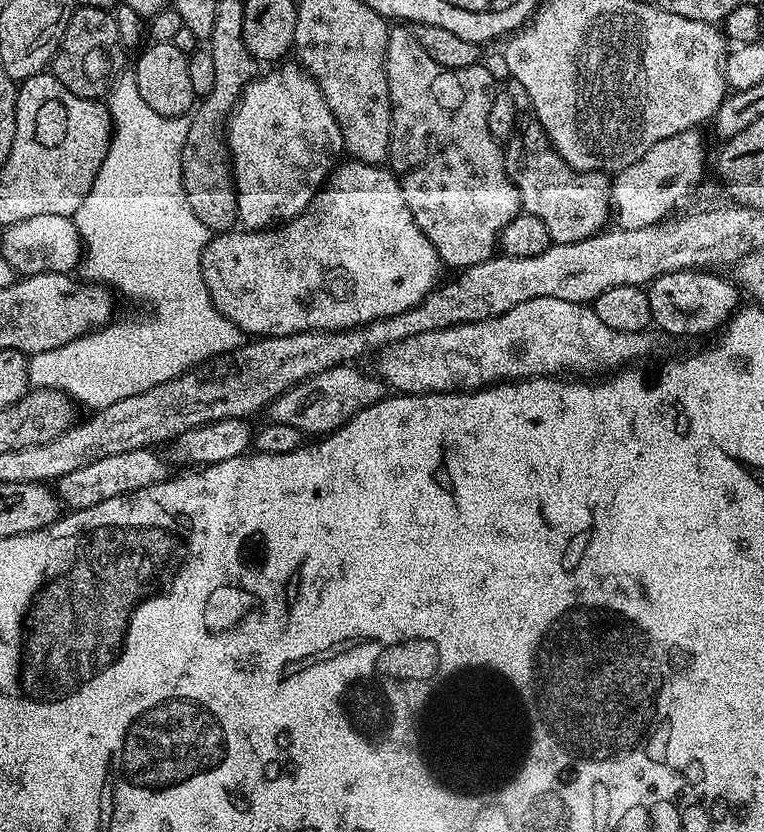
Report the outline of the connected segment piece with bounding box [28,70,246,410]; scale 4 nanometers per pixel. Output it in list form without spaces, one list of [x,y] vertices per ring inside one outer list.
[[[128,70],[128,72],[121,71],[116,79],[112,81],[112,86],[108,89],[106,97],[106,107],[112,119],[112,145],[109,146],[106,158],[94,178],[94,186],[90,190],[90,194],[86,194],[82,206],[77,210],[74,217],[76,228],[80,231],[82,269],[84,268],[83,279],[101,286],[107,286],[117,293],[120,291],[122,295],[129,296],[130,299],[137,300],[140,304],[145,304],[145,308],[141,312],[134,313],[133,316],[126,317],[125,320],[113,319],[107,324],[89,331],[88,335],[79,336],[77,340],[66,346],[58,346],[54,350],[37,352],[28,362],[28,382],[33,389],[50,389],[55,392],[63,392],[69,401],[76,403],[77,400],[78,403],[85,404],[88,410],[99,410],[118,402],[122,398],[130,398],[134,394],[142,394],[154,386],[162,386],[166,382],[176,379],[177,376],[183,376],[185,372],[195,369],[217,356],[222,356],[231,349],[240,347],[246,340],[245,333],[240,331],[240,327],[227,320],[214,306],[204,281],[202,261],[204,259],[204,248],[209,242],[210,233],[206,226],[202,226],[202,222],[198,222],[194,210],[190,210],[190,202],[186,202],[186,190],[182,186],[182,146],[186,142],[186,134],[190,123],[189,117],[187,115],[163,116],[157,114],[154,110],[150,110],[150,106],[146,106],[146,101],[142,99],[142,93],[138,90],[136,73],[132,70]]]

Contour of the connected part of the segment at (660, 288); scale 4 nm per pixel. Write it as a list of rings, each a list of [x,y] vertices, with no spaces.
[[[684,268],[680,272],[662,274],[647,285],[652,324],[672,336],[704,336],[723,329],[741,307],[742,292],[729,277],[728,281],[712,272],[715,271]]]

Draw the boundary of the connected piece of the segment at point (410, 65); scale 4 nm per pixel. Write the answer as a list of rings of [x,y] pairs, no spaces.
[[[408,26],[388,29],[388,45],[384,69],[392,103],[392,125],[387,163],[395,172],[406,206],[414,214],[422,234],[430,238],[443,265],[463,270],[492,259],[498,248],[500,232],[522,209],[518,190],[504,169],[505,149],[490,134],[486,118],[494,95],[494,81],[483,63],[462,70],[438,66],[418,42],[415,31]]]

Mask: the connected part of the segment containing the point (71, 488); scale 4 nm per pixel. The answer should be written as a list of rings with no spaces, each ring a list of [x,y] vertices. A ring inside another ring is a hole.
[[[139,448],[122,454],[110,454],[110,458],[98,458],[98,462],[90,462],[90,466],[82,466],[55,481],[54,491],[61,505],[68,510],[98,506],[98,502],[106,502],[106,498],[128,496],[165,479],[164,464],[154,453],[152,448]]]

